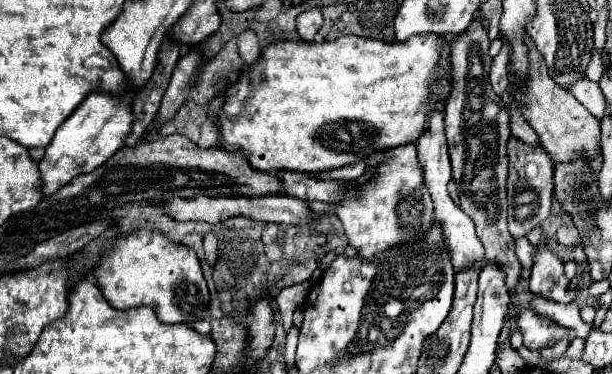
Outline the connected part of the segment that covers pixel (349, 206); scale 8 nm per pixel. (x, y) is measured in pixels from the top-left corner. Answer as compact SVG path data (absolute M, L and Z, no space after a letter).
M403 145L389 151L389 159L383 161L371 181L363 185L359 193L347 195L343 205L333 205L322 201L309 201L309 207L317 215L335 213L349 239L349 245L357 249L357 255L365 261L373 261L375 253L383 253L401 243L409 243L413 237L423 237L433 227L433 201L425 187L415 145Z

